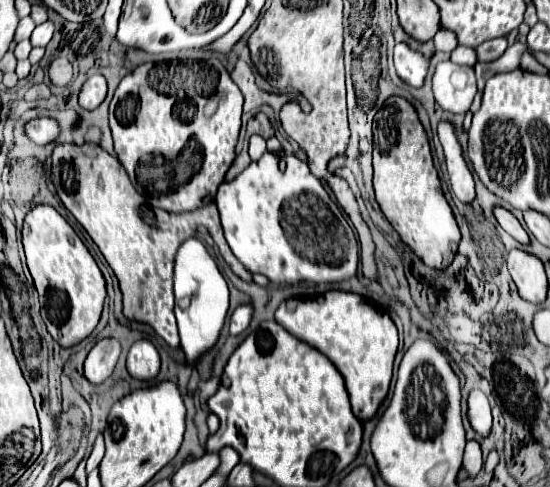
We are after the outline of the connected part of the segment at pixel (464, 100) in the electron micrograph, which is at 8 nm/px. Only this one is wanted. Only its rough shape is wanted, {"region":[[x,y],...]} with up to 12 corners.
{"region":[[452,61],[436,65],[438,105],[466,113],[476,95],[474,69]]}

